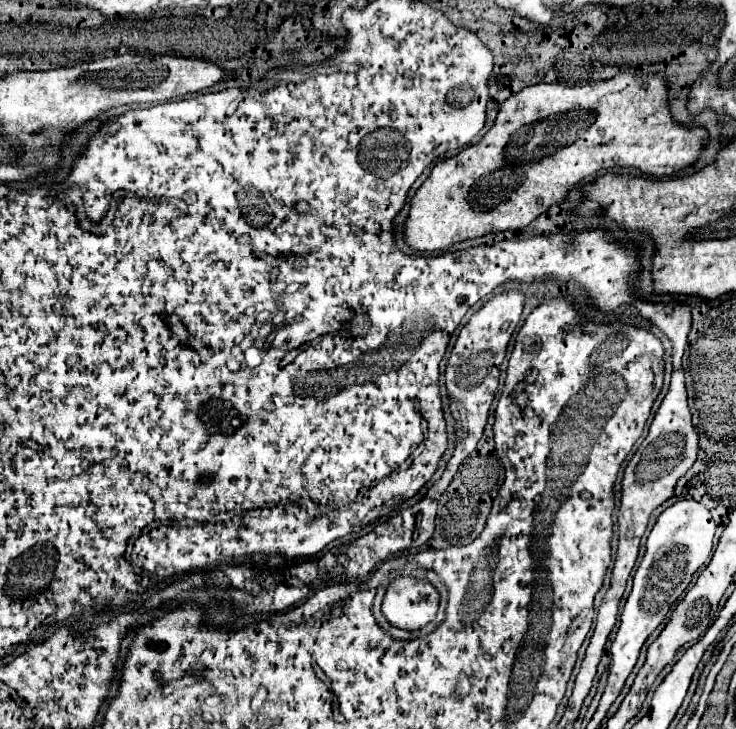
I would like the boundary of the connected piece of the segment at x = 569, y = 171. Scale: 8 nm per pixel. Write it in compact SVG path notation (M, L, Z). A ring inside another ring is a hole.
M663 72L617 74L609 80L593 80L581 86L535 84L509 96L493 128L473 146L457 156L437 162L431 176L417 190L405 222L405 242L415 250L445 250L461 240L485 236L489 232L521 230L549 206L567 198L569 190L587 176L613 168L633 166L645 174L671 176L693 166L709 142L705 128L681 126L669 108L669 86Z

